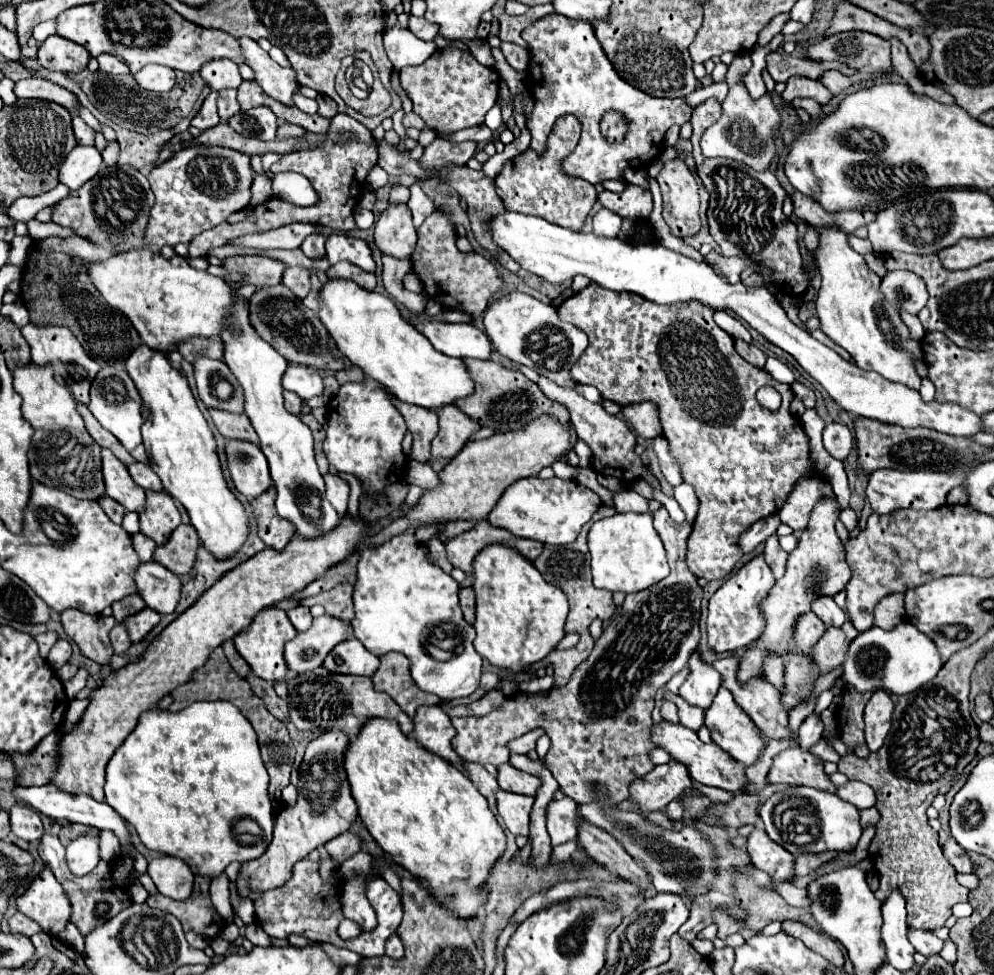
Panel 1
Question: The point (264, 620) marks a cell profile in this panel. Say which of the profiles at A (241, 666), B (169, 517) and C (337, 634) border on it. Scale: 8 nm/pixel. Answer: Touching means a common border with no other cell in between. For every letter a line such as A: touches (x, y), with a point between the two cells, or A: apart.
A: touches (240, 655)
B: apart
C: touches (283, 653)

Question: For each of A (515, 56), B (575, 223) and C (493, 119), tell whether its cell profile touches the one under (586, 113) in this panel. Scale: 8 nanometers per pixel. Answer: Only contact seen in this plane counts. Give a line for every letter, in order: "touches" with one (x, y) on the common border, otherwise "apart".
A: touches (528, 58)
B: touches (570, 153)
C: apart

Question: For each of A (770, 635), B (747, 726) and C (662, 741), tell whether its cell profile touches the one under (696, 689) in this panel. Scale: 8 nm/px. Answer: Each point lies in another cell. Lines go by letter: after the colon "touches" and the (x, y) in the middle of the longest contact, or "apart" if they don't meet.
A: apart
B: touches (713, 698)
C: apart

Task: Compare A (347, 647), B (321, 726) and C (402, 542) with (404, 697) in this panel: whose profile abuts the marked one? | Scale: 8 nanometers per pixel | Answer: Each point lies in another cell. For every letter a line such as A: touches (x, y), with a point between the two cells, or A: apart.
A: touches (377, 668)
B: touches (390, 698)
C: touches (410, 673)

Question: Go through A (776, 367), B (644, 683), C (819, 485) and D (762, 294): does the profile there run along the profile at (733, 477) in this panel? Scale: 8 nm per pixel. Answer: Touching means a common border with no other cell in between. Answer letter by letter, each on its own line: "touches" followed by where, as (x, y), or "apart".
A: touches (775, 378)
B: touches (686, 553)
C: touches (793, 488)
D: touches (652, 301)

